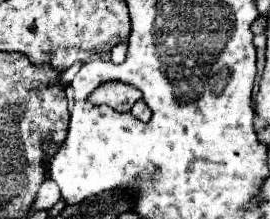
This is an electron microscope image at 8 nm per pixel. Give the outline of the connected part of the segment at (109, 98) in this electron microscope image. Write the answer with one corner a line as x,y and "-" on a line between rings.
105,82
93,90
87,98
91,104
107,104
117,112
129,112
131,106
141,98
141,92
123,82

